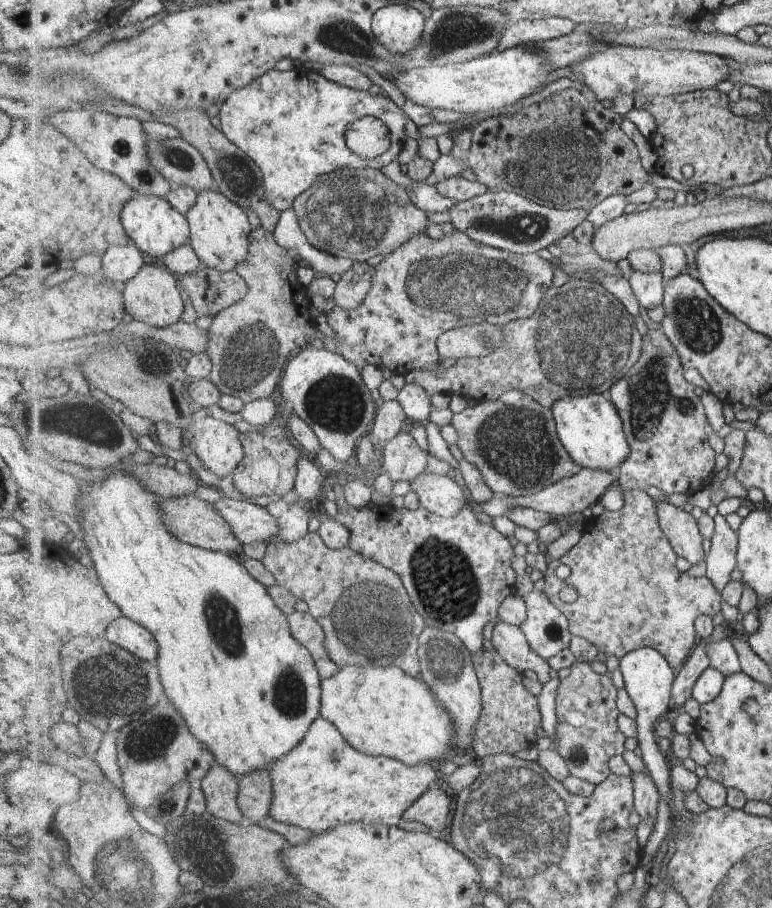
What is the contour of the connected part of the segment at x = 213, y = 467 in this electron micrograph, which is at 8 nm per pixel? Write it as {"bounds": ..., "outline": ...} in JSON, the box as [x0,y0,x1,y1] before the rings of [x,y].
{"bounds":[183,408,245,479],"outline":[[[201,408],[193,414],[192,423],[186,432],[183,432],[186,448],[195,450],[194,455],[209,472],[217,475],[219,479],[227,478],[236,472],[239,464],[242,464],[245,456],[245,448],[242,446],[241,433],[237,432],[229,424],[214,420]]]}

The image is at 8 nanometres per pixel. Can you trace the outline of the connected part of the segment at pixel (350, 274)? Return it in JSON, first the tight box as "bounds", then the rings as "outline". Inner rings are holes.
{"bounds":[334,261,373,310],"outline":[[[366,261],[354,262],[336,283],[334,306],[352,310],[360,306],[371,292],[373,266]]]}

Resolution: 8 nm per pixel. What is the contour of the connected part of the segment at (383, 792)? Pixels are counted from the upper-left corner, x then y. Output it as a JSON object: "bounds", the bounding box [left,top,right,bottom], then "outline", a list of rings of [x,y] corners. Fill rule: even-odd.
{"bounds":[268,716,441,834],"outline":[[[323,716],[315,720],[298,748],[268,770],[274,789],[271,817],[313,834],[330,831],[342,823],[397,827],[406,811],[429,791],[433,782],[441,779],[435,764],[408,766],[392,757],[361,753]]]}

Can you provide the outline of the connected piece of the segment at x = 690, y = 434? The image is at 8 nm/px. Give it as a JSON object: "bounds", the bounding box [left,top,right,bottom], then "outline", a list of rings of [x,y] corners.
{"bounds":[608,328,718,496],"outline":[[[661,328],[655,329],[649,331],[648,334],[645,334],[645,337],[643,337],[643,350],[639,362],[631,368],[631,372],[629,372],[625,378],[619,380],[619,382],[615,383],[614,387],[611,388],[611,392],[608,396],[614,402],[615,406],[618,408],[619,414],[622,416],[627,440],[630,441],[631,445],[631,454],[619,469],[620,477],[618,482],[624,491],[643,490],[643,492],[645,492],[651,485],[661,490],[666,496],[679,492],[689,496],[695,494],[698,490],[703,490],[703,488],[713,482],[714,475],[716,474],[716,459],[718,458],[718,454],[711,448],[709,436],[707,436],[707,416],[705,416],[705,406],[703,406],[705,400],[701,400],[701,396],[697,396],[697,392],[695,392],[695,386],[685,380],[685,376],[683,376],[684,371],[685,366],[683,366],[681,362],[681,356],[679,356],[677,348],[675,348],[674,344]]]}

